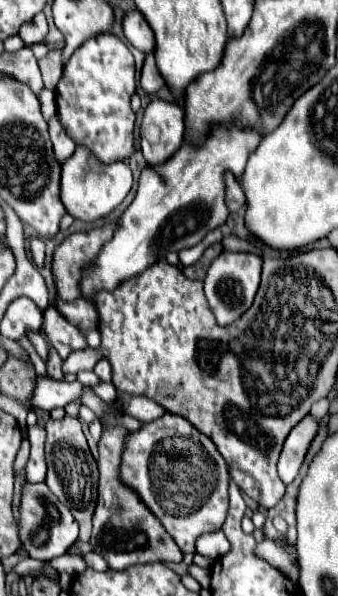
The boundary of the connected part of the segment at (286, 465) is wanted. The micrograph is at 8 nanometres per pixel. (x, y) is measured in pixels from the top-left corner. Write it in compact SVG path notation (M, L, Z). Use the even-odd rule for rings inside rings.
M305 417L301 419L293 431L287 435L279 463L277 463L277 471L283 483L291 483L303 463L303 457L307 453L307 447L311 443L311 439L315 437L317 431L317 421L313 417Z

